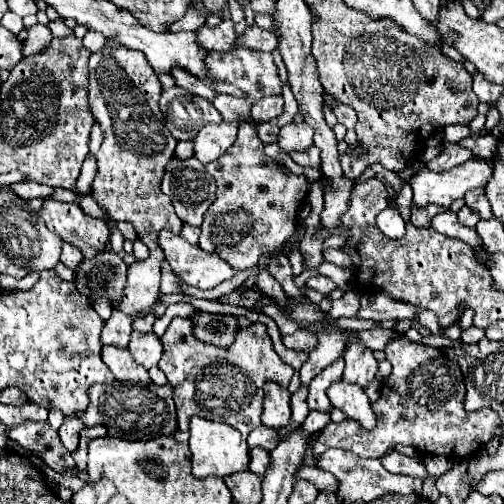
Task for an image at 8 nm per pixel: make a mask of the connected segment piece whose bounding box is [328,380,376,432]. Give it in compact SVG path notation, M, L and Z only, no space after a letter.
M336 382L328 390L328 398L334 408L342 410L350 420L358 422L362 430L370 432L376 426L376 414L364 390L360 386L352 386L346 382Z

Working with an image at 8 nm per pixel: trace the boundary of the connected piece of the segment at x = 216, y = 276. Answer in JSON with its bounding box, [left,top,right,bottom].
[156,230,234,288]

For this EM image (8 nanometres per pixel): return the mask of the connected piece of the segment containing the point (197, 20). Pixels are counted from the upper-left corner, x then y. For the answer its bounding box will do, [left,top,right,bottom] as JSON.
[170,10,204,32]

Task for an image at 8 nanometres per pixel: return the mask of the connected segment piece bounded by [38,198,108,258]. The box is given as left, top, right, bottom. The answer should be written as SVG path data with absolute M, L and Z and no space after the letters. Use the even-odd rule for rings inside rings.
M46 198L38 214L46 222L46 226L50 226L50 230L54 230L64 242L80 248L84 258L92 258L106 246L108 226L100 218L84 214L78 204L66 204Z

